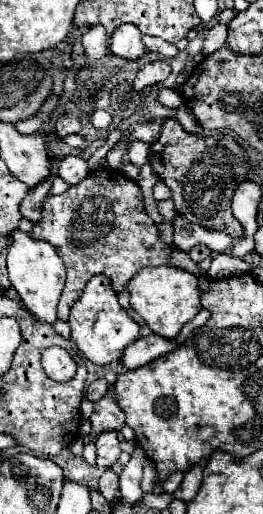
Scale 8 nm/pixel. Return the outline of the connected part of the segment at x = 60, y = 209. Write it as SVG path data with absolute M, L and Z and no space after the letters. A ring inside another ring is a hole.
M111 168L93 170L65 194L47 196L43 218L35 224L31 234L33 238L51 242L65 262L67 280L57 306L57 318L63 322L91 276L109 276L113 288L121 292L141 268L167 264L171 254L169 246L159 240L157 224L145 212L139 184L127 178L121 170Z

